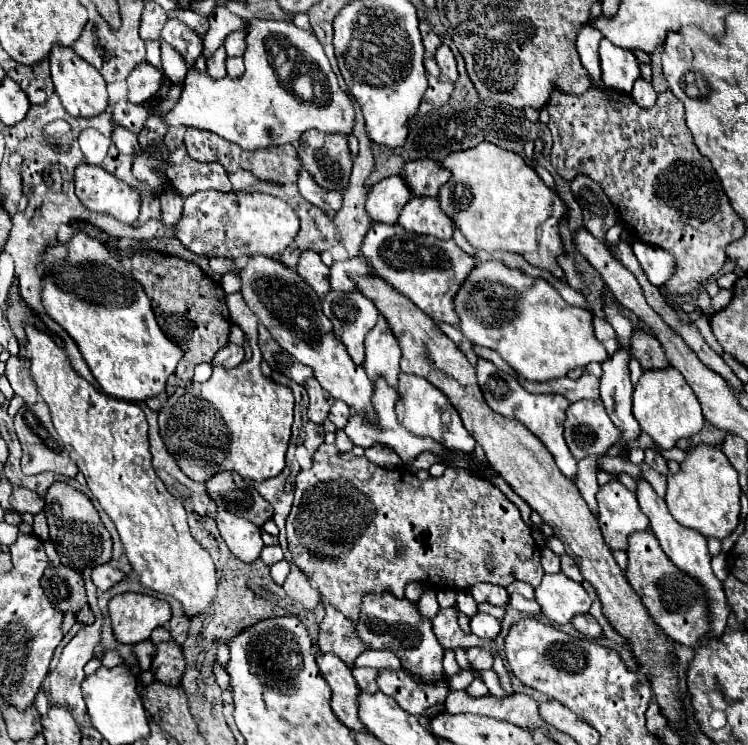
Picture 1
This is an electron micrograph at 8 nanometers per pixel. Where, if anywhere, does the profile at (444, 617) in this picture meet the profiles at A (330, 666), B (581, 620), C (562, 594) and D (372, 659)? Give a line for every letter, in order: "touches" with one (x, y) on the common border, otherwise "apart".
A: apart
B: apart
C: apart
D: apart

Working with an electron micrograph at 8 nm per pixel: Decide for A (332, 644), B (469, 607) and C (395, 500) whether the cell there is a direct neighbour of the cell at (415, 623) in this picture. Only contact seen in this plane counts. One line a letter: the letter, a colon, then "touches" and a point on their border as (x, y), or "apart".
A: touches (358, 636)
B: apart
C: touches (374, 592)

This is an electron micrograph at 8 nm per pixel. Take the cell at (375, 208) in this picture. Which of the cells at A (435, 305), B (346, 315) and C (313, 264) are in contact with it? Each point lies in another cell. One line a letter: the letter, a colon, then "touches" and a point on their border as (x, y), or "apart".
A: touches (385, 222)
B: apart
C: apart

